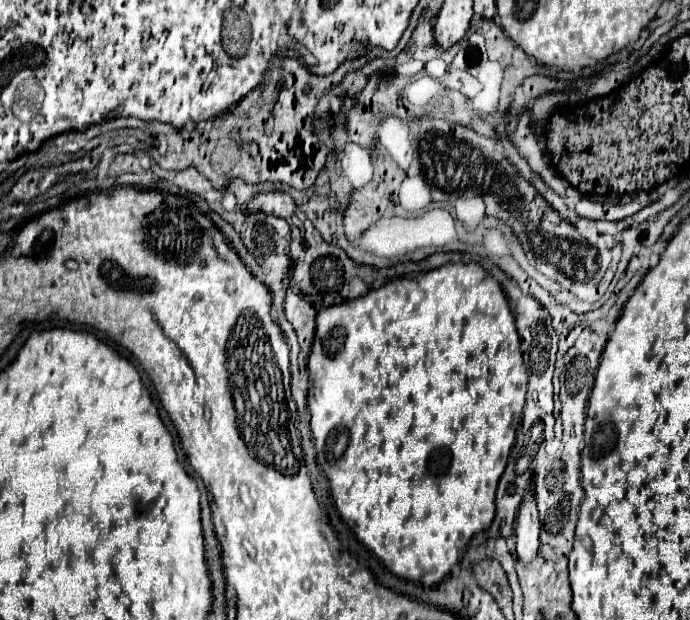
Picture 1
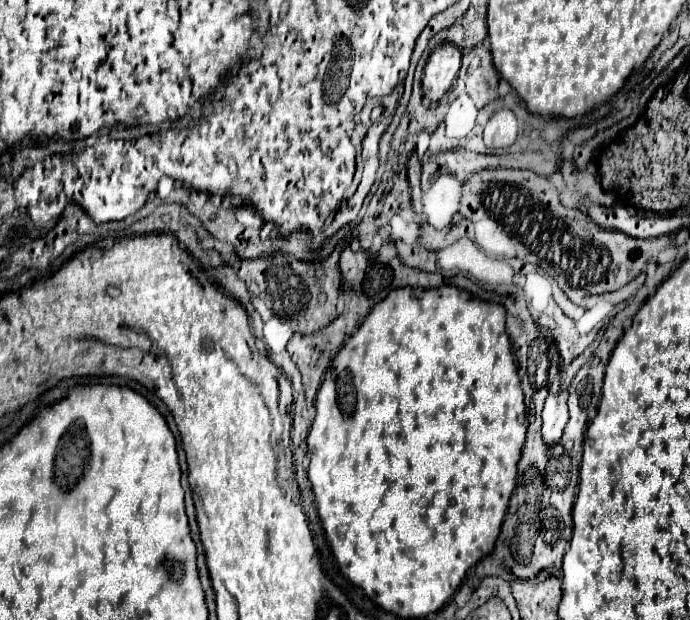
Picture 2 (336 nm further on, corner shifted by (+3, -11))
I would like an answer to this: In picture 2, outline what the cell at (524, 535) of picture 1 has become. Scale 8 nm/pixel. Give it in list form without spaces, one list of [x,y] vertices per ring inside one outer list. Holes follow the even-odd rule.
[[[559,392],[557,396],[549,396],[545,400],[545,408],[543,408],[543,426],[541,426],[541,438],[543,444],[547,448],[553,448],[561,442],[563,436],[563,428],[569,420],[567,414],[567,402],[565,402],[567,392]]]

